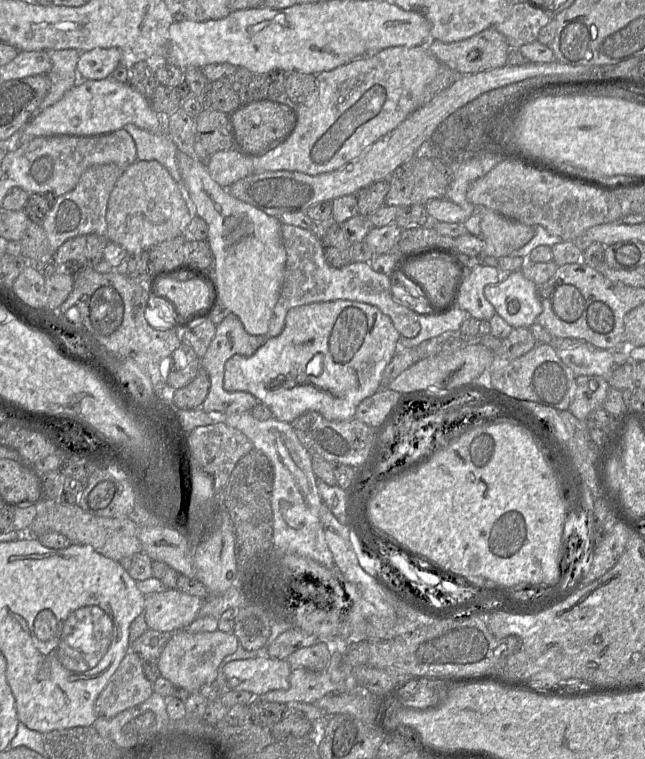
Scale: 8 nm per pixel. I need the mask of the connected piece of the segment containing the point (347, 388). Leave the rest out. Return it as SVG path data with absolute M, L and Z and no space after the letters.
M334 300L294 307L288 311L285 318L284 329L280 335L270 338L250 357L234 355L226 361L224 366L223 388L228 392L241 391L252 394L259 403L266 405L271 410L275 419L282 422L292 423L296 418L308 411L318 412L329 421L349 421L355 417L358 405L364 399L374 395L382 388L383 372L395 353L399 350L400 336L391 319L377 307L370 304L350 300Z

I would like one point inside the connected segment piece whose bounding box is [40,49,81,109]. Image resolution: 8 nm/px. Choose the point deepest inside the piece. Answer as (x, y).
(63, 75)

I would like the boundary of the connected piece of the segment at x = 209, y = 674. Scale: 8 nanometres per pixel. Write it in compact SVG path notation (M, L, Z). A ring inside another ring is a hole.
M186 629L170 635L158 659L161 676L177 687L190 693L198 693L199 689L216 680L222 660L234 653L239 646L239 640L233 632L223 632L219 629L209 632L188 632Z

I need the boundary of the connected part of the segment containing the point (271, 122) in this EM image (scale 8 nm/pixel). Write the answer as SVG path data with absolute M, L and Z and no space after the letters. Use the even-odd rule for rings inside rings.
M269 101L251 104L233 116L239 147L252 152L288 138L296 121L290 108Z

